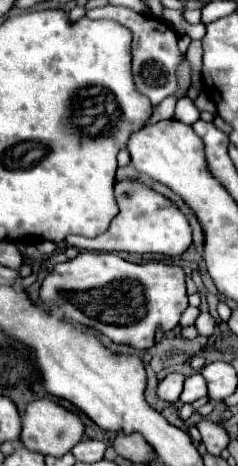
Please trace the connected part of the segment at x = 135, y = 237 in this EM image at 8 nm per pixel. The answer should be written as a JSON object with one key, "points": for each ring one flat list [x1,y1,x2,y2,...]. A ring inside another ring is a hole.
{"points":[[121,181,115,183,115,199,119,213,111,221,109,229,93,239,69,235,67,245,87,249,87,251,127,251,127,253,161,253,161,255,181,255,191,245,191,227,185,215,153,189,139,185,139,181]]}

